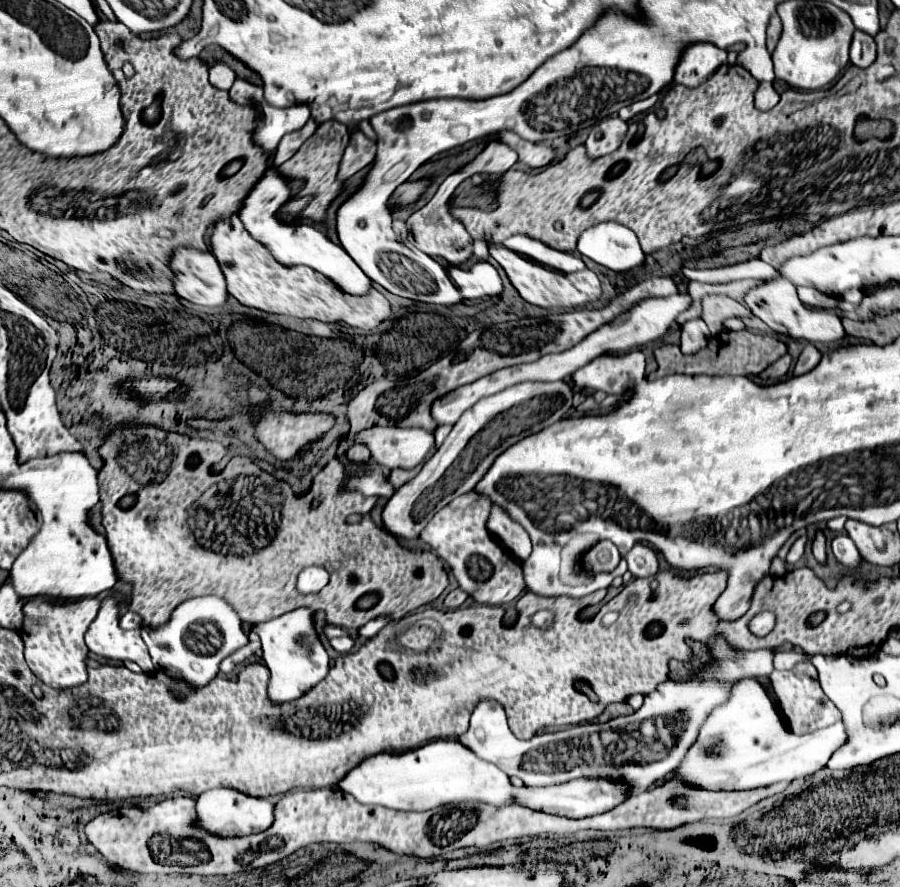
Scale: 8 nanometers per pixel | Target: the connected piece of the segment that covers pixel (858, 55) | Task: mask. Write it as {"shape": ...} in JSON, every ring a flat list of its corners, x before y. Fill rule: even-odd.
{"shape":[[862,31,854,33,852,47,850,47,850,61,856,67,870,67,876,61,876,43,874,37,866,37]]}

